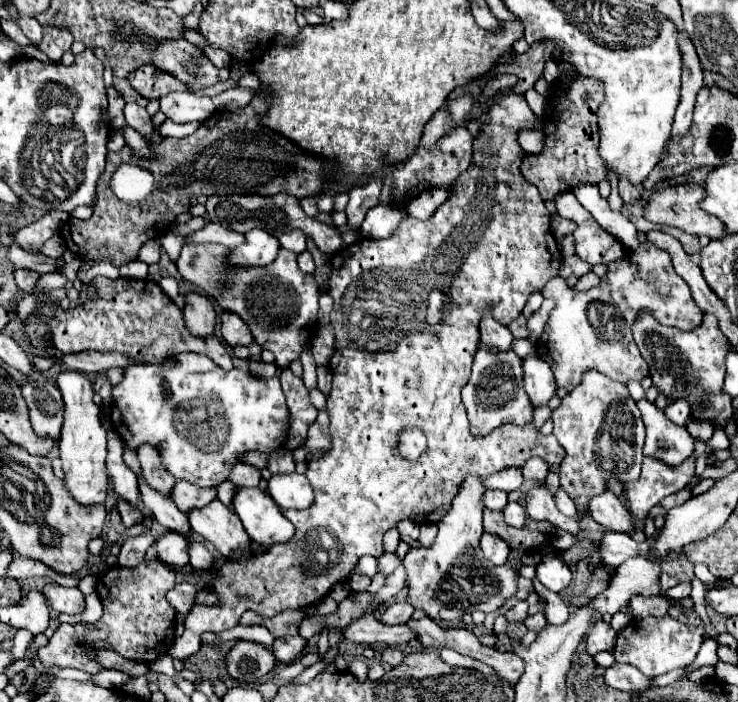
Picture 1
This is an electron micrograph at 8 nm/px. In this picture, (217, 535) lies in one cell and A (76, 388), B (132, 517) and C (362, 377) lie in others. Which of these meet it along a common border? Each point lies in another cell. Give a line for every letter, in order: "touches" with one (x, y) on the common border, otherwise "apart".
A: apart
B: apart
C: touches (239, 561)

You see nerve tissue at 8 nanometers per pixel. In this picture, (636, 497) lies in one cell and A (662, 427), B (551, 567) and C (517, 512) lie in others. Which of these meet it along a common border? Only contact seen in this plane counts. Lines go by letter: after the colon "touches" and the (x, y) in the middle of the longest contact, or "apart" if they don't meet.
A: touches (672, 464)
B: apart
C: apart

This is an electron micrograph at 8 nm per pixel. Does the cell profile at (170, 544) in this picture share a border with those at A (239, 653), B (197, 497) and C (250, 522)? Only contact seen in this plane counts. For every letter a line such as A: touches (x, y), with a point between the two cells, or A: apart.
A: apart
B: apart
C: apart

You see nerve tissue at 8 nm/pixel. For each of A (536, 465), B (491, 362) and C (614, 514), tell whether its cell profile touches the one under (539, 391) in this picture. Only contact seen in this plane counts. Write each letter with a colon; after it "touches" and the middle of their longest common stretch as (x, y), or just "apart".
A: apart
B: touches (527, 393)
C: apart

